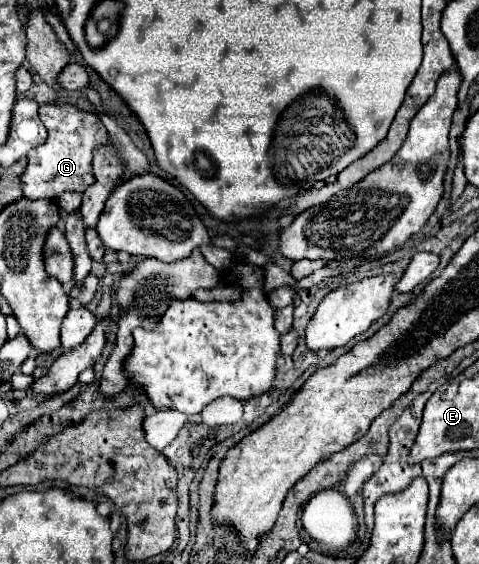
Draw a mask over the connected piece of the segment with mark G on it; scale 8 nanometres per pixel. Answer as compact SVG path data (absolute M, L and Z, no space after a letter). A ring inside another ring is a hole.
M45 104L39 108L41 122L47 126L49 138L43 146L31 150L27 170L21 178L23 182L23 196L37 200L37 198L51 198L55 200L65 190L85 192L85 188L95 182L91 170L91 154L99 142L107 142L107 132L101 120L95 114L77 110L75 106L55 106Z

